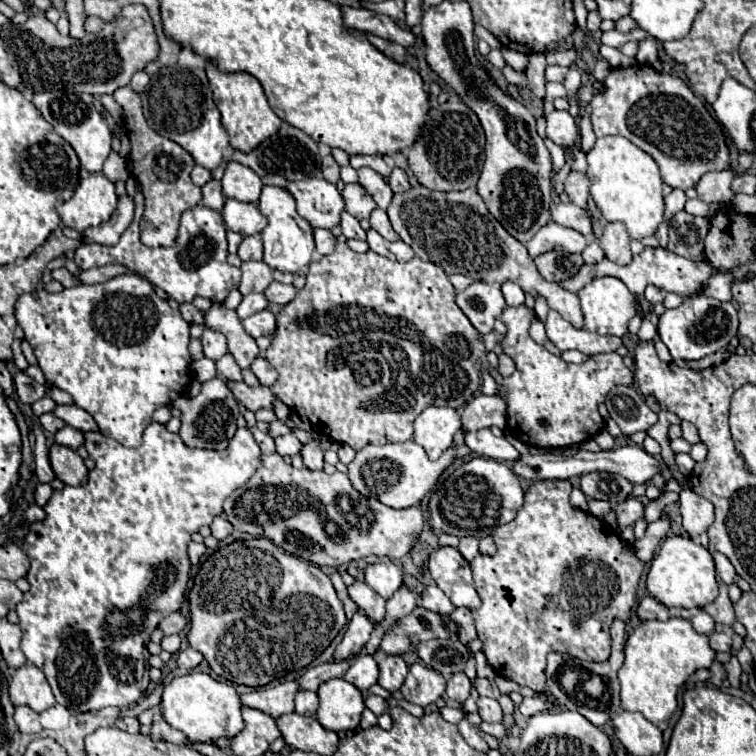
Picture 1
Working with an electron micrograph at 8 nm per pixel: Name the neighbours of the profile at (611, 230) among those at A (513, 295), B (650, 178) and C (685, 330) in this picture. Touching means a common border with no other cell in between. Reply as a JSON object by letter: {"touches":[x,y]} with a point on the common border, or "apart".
{"A":"apart","B":{"touches":[624,226]},"C":"apart"}

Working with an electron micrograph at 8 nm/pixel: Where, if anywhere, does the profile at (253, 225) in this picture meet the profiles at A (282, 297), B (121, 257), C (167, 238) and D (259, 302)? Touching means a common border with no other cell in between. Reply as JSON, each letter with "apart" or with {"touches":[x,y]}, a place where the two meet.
{"A":"apart","B":{"touches":[224,221]},"C":"apart","D":"apart"}

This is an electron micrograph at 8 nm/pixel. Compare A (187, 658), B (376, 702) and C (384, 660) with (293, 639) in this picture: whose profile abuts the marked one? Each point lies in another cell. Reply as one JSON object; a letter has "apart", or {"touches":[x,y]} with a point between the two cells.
{"A":{"touches":[195,650]},"B":"apart","C":"apart"}

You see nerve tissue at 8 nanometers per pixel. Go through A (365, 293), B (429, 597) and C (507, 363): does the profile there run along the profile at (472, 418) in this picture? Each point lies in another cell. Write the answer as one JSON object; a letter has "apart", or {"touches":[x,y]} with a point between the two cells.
{"A":{"touches":[470,399]},"B":"apart","C":"apart"}

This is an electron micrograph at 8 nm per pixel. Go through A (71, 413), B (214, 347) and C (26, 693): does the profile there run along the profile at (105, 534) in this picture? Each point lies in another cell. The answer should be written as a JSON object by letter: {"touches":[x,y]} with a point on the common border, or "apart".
{"A":{"touches":[91,431]},"B":"apart","C":{"touches":[46,679]}}

